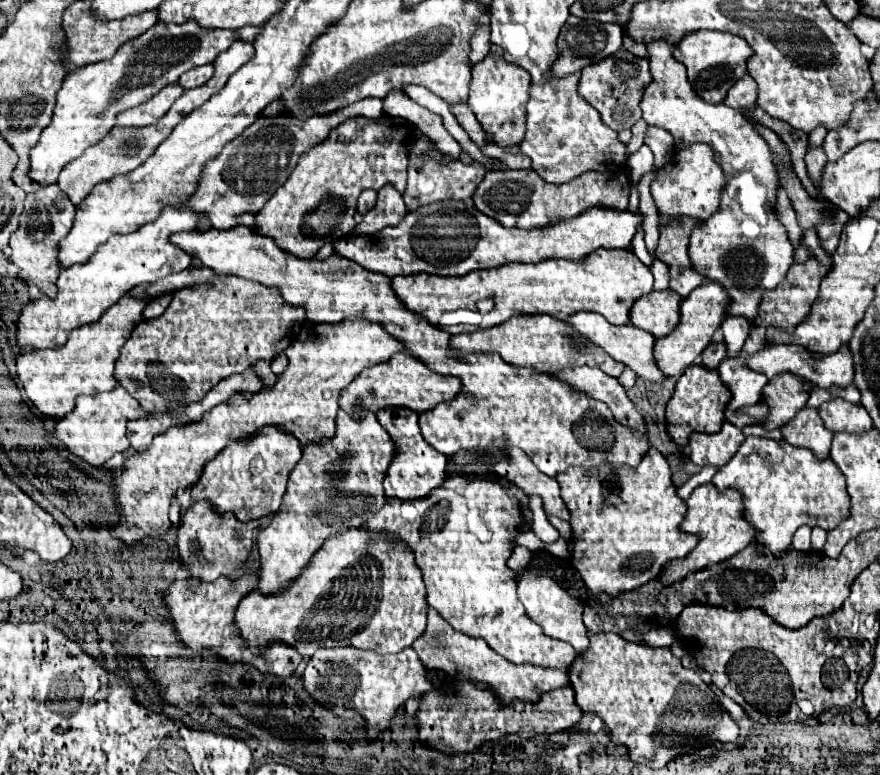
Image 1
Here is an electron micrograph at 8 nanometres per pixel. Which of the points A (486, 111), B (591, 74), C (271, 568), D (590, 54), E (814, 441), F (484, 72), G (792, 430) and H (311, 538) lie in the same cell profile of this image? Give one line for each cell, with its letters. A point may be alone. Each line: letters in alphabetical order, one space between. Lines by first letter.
A F
B
C H
D
E G

